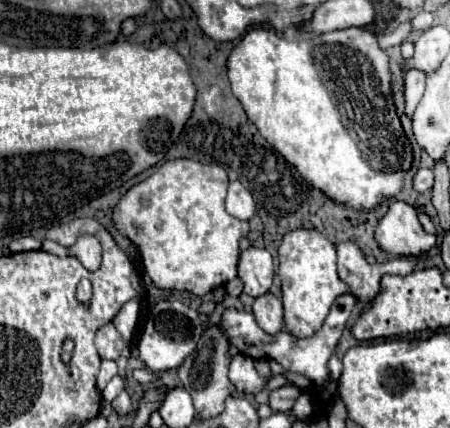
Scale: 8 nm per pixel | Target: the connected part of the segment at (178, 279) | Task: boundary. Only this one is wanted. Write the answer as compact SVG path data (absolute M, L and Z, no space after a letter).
M171 159L119 199L113 221L139 247L145 273L157 287L207 295L237 277L239 241L249 233L249 223L227 213L227 187L223 167Z

